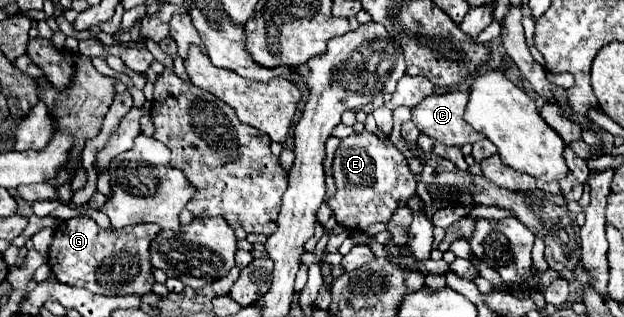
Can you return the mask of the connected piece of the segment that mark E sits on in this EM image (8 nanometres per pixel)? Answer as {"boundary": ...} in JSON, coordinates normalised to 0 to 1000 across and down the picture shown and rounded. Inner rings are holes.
{"boundary":[[[588,413],[563,426],[543,451],[534,546],[540,609],[527,628],[527,653],[540,703],[563,729],[585,729],[598,703],[620,703],[633,659],[652,647],[668,596],[665,552],[655,539],[649,495],[627,451],[614,451]]]}

